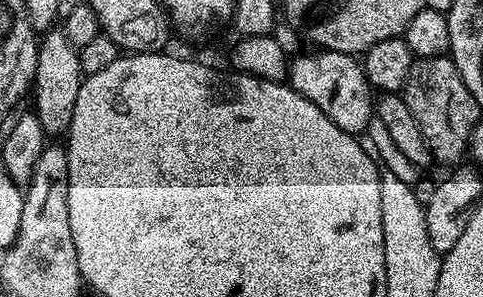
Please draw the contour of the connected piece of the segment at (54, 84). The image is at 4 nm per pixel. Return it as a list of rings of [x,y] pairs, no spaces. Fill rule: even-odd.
[[[50,29],[40,36],[37,44],[37,68],[35,69],[35,81],[31,92],[31,103],[35,114],[39,117],[39,123],[43,125],[46,136],[64,136],[71,125],[71,117],[75,117],[75,100],[79,98],[81,88],[81,57],[78,48],[73,46],[73,42],[65,35],[64,30]]]

